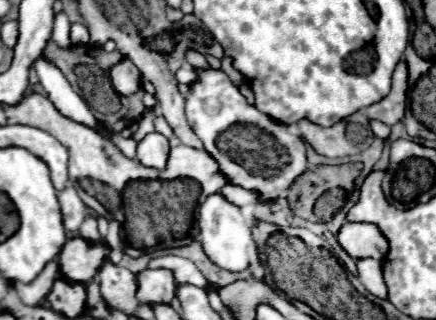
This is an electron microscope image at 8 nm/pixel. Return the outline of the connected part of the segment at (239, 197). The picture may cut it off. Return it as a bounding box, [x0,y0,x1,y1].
[221,186,259,206]

